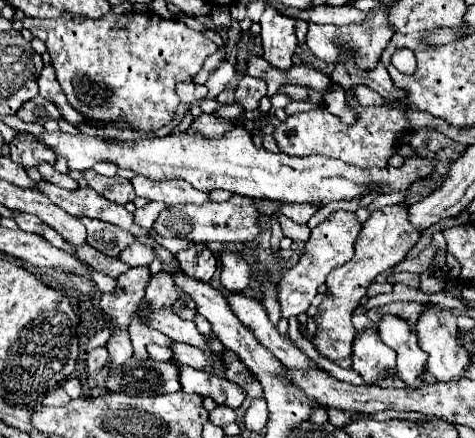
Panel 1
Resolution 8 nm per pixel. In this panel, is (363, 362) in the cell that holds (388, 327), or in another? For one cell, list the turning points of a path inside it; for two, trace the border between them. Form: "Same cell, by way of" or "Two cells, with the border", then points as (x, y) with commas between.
Two cells, with the border (377, 331), (379, 338), (382, 338), (382, 341), (388, 347), (391, 347), (395, 351), (397, 374)

